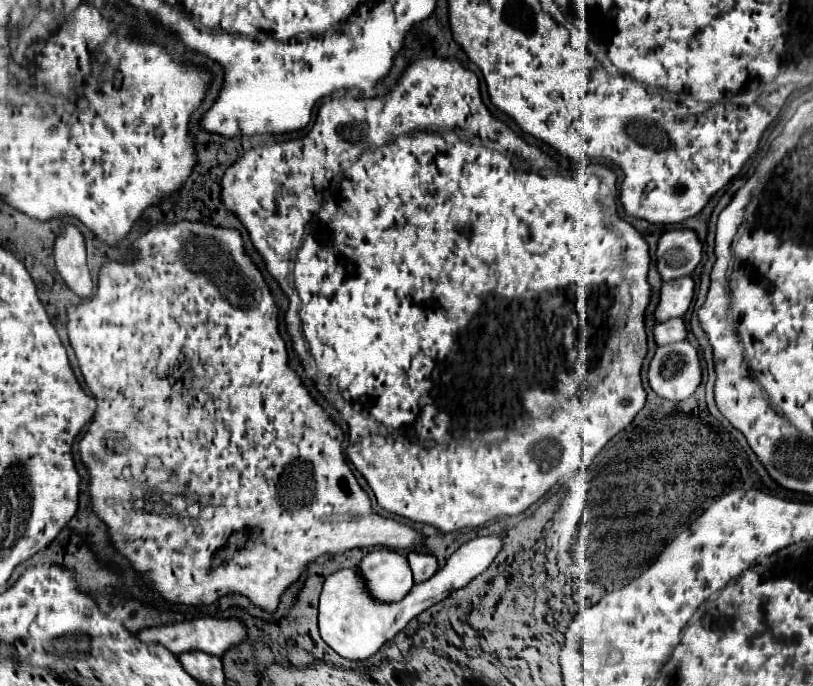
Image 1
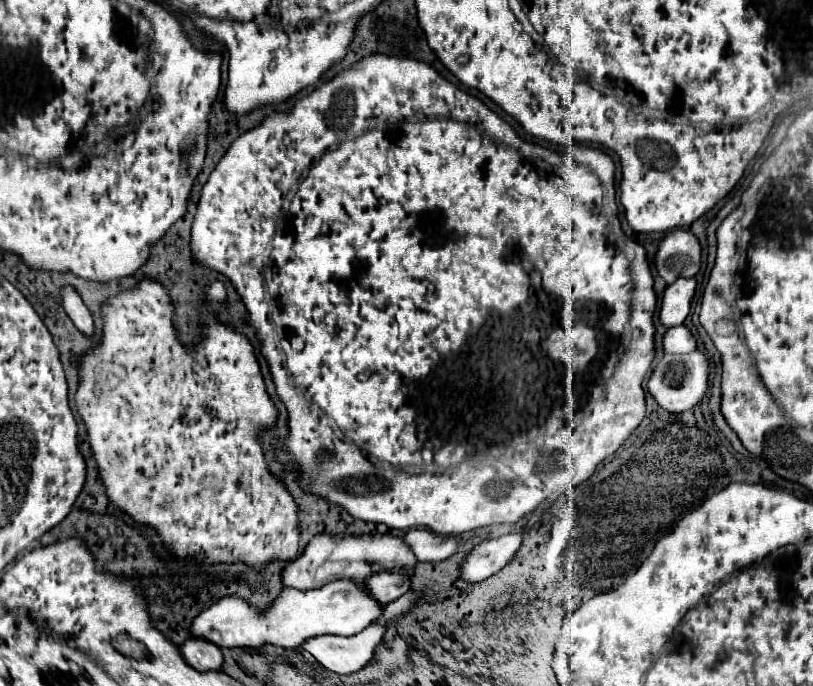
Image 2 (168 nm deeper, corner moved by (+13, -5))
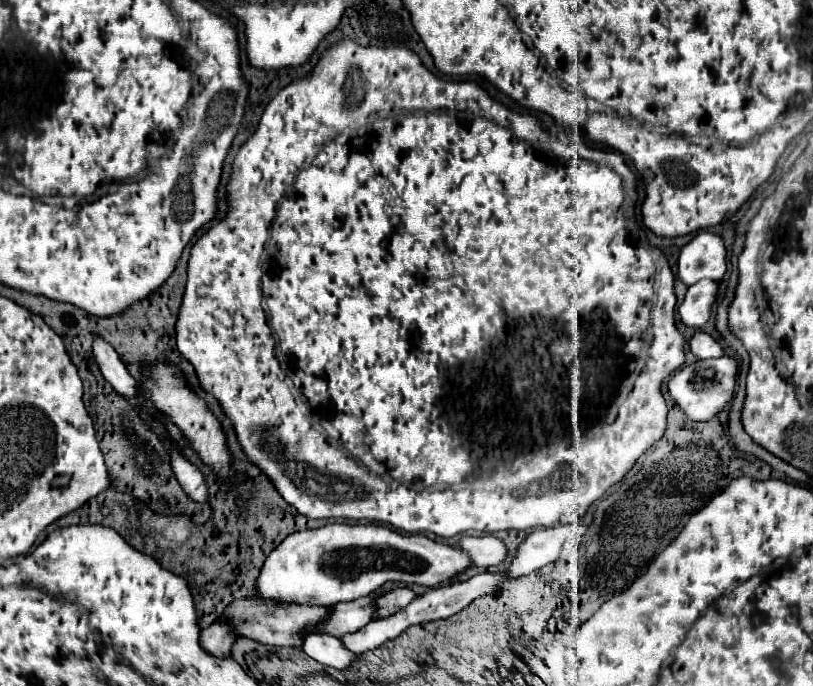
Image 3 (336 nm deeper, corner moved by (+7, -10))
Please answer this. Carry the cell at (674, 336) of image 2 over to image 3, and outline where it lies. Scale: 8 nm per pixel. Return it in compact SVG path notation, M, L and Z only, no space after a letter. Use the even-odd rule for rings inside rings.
M697 331L691 341L689 341L689 349L697 359L709 359L709 357L721 357L723 349L721 345L707 333Z

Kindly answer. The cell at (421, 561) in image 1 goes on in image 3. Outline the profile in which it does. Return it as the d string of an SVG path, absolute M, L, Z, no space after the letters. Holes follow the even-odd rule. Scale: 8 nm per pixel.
M381 591L369 593L355 601L333 605L333 613L325 625L321 625L321 633L329 633L335 637L343 637L347 633L359 631L377 615L377 599Z

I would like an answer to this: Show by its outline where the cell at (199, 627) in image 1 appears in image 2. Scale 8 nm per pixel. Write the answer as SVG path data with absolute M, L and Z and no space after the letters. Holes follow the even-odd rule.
M335 580L319 590L301 592L295 588L283 588L265 610L257 610L239 596L225 596L219 602L213 602L193 620L191 636L207 638L221 648L259 648L263 644L273 644L295 650L307 638L321 634L353 636L367 628L381 612L383 606L367 596L363 584L353 584L351 580Z

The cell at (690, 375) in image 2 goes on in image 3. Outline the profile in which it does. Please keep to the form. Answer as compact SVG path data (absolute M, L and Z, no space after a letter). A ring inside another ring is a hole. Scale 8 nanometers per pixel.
M729 357L693 361L679 367L671 375L667 383L667 391L669 391L669 397L675 401L675 405L691 421L709 421L725 407L727 401L731 401L731 395L735 389L735 373L737 373L737 363Z

